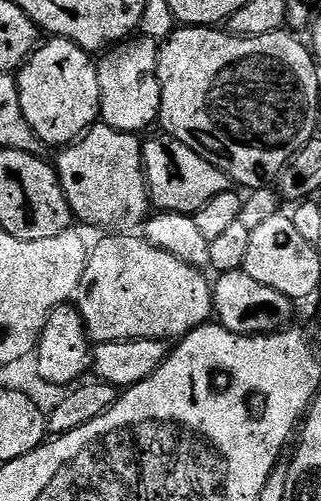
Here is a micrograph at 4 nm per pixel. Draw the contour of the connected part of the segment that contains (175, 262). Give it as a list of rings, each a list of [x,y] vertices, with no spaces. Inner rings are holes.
[[[110,233],[107,239],[102,239],[98,244],[93,244],[90,256],[84,269],[84,277],[78,286],[76,296],[76,306],[78,312],[82,314],[82,320],[86,326],[86,333],[90,336],[95,344],[115,343],[121,339],[164,339],[167,341],[181,340],[188,332],[194,331],[198,327],[204,327],[211,322],[214,315],[214,288],[211,280],[205,279],[203,272],[199,268],[193,267],[180,260],[179,257],[173,256],[172,253],[158,248],[138,233]]]

